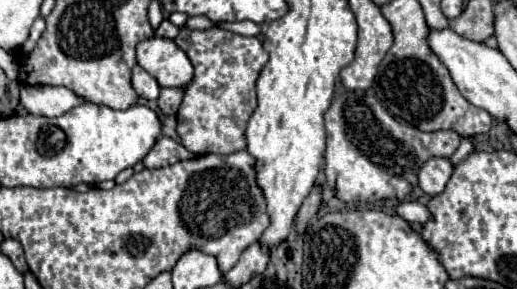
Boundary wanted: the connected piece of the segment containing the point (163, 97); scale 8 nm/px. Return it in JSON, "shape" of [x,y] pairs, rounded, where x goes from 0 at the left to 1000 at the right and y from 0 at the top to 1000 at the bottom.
{"shape":[[[311,308],[304,356],[319,398],[342,398],[350,343],[354,343],[354,308]]]}

